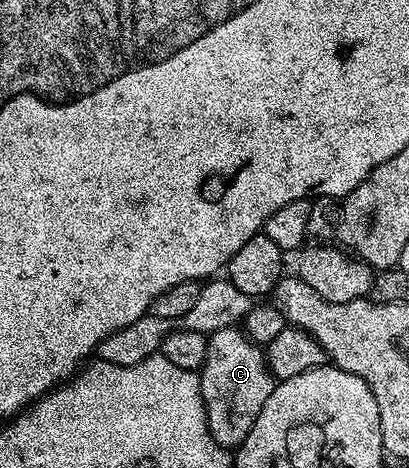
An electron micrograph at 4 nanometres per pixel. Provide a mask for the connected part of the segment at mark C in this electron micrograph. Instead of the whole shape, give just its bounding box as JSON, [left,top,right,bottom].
[198,326,274,449]

